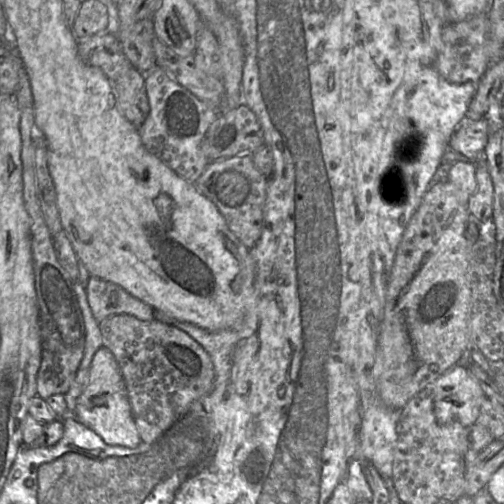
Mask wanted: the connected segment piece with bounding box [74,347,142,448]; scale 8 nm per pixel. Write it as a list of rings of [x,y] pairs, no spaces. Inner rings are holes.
[[[101,347],[92,359],[88,382],[77,401],[74,417],[109,445],[136,448],[142,442],[120,366],[112,352],[105,347]]]

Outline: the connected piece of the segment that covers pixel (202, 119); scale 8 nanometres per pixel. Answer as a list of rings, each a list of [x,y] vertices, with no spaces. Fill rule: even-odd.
[[[158,66],[153,68],[148,74],[145,74],[145,86],[150,111],[145,121],[138,126],[142,143],[150,153],[157,156],[180,177],[195,184],[210,162],[202,151],[202,140],[222,110],[200,99],[190,90],[174,81],[164,69]]]

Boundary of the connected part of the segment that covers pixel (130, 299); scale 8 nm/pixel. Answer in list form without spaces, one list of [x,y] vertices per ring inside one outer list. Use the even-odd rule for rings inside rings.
[[[91,276],[86,288],[93,316],[100,324],[110,316],[127,314],[141,321],[155,319],[155,310],[117,284]]]

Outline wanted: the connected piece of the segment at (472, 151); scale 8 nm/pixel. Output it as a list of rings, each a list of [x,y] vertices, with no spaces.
[[[485,118],[464,119],[453,133],[449,150],[458,151],[468,159],[478,163],[483,158],[488,141],[488,122]]]

